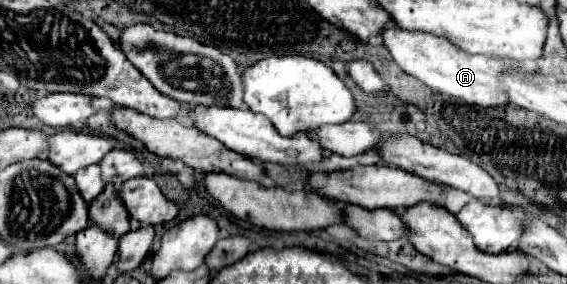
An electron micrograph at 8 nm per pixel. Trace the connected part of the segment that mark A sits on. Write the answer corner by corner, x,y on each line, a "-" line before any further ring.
397,26
383,28
381,44
389,52
393,62
405,74
419,78
433,92
449,94
449,96
465,100
469,104
477,102
479,106
503,106
503,104
507,104
507,96
503,96
503,88
499,84
499,74
503,72
503,62
499,62
495,58
469,54
443,36
401,30

